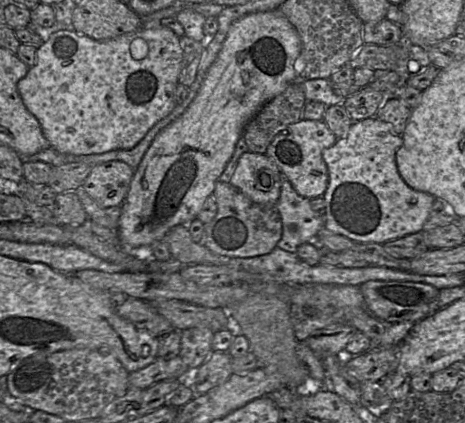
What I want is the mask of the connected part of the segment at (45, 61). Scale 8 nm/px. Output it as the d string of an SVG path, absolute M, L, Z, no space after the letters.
M160 25L143 26L133 33L123 34L109 40L95 40L84 34L79 34L73 29L60 30L51 34L48 40L37 48L35 64L18 81L17 90L27 110L39 121L43 135L48 140L50 147L56 151L71 155L92 155L112 150L130 150L158 121L168 116L176 107L175 90L179 83L182 60L183 50L180 38L172 30Z

